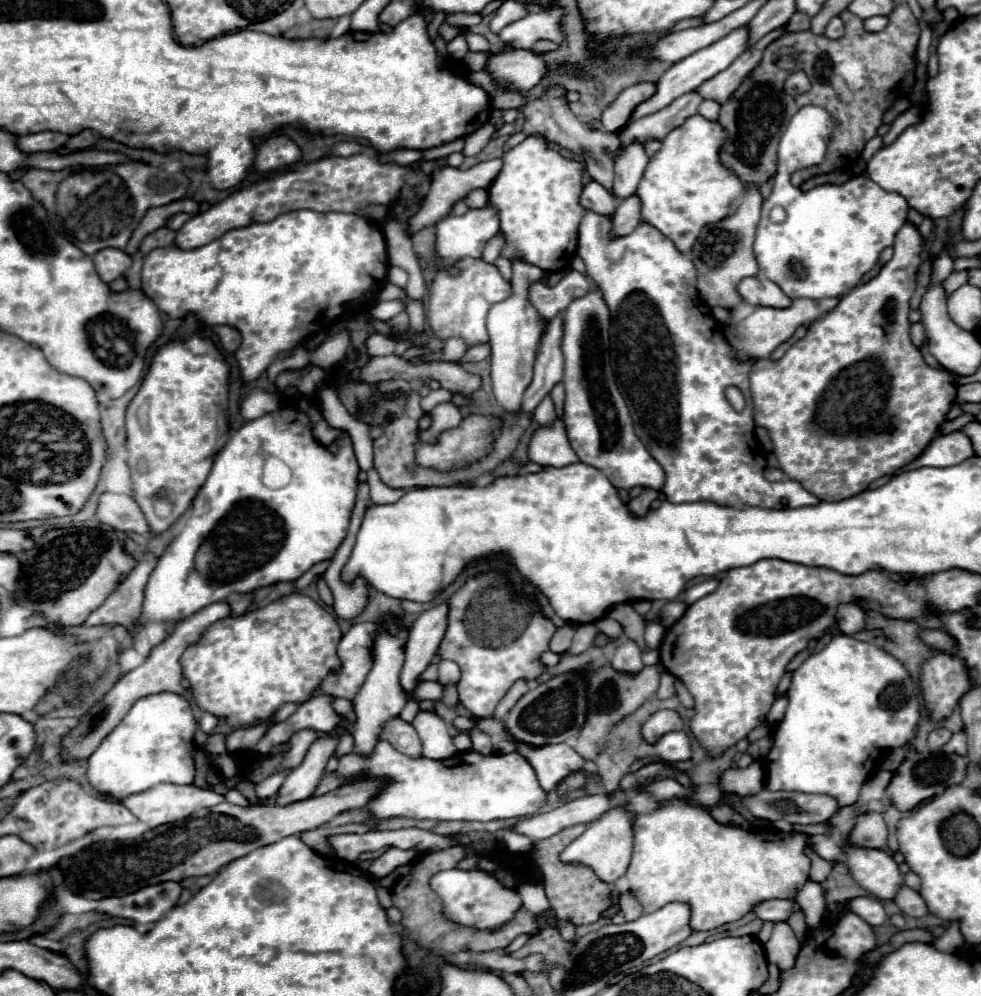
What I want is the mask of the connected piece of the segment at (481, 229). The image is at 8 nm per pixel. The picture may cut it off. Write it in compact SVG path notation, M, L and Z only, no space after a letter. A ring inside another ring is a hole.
M487 202L483 208L469 210L463 216L443 218L437 224L437 240L435 240L435 250L443 260L441 266L455 274L455 260L463 258L463 256L479 258L483 248L485 248L485 244L487 244L487 240L493 238L497 232L499 232L499 210L491 202Z

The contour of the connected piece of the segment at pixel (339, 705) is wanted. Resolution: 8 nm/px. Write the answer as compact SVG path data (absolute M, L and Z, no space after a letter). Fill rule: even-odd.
M335 698L335 710L341 716L345 716L345 720L351 724L349 728L353 730L355 728L355 710L353 710L353 704L349 700L345 700L345 698Z

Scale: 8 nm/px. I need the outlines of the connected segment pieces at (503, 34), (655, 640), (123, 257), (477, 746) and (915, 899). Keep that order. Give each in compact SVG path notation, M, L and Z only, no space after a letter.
M559 8L549 10L531 10L525 18L505 26L499 32L499 38L513 48L531 50L537 40L551 40L561 44L563 42L563 16L565 12Z
M647 620L647 624L645 624L645 642L647 642L647 646L657 650L661 646L663 636L665 636L665 628L657 620Z
M105 248L93 256L93 262L95 262L99 278L103 282L111 284L113 280L117 280L119 276L123 276L129 270L131 256L125 254L123 250L117 250L117 248Z
M475 726L469 730L469 736L471 736L471 740L473 740L473 750L477 750L477 752L481 752L481 754L491 754L491 750L493 750L493 738L489 736L489 734L485 734L485 732L481 732L481 730L477 730Z
M901 886L897 890L897 896L893 898L893 902L899 906L899 910L903 914L913 916L913 918L921 918L921 916L925 916L929 912L927 906L925 906L925 902L923 902L923 898L921 898L921 894L915 892L909 886Z

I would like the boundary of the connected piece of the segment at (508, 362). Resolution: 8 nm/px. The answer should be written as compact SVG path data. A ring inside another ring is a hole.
M513 258L513 294L511 298L495 304L487 318L487 332L489 332L489 344L491 344L491 380L493 380L493 394L499 402L499 406L507 414L519 414L525 388L531 384L533 378L533 364L537 346L541 340L543 320L539 312L533 308L533 304L527 298L527 288L543 278L543 270L535 264L529 264L523 258Z

